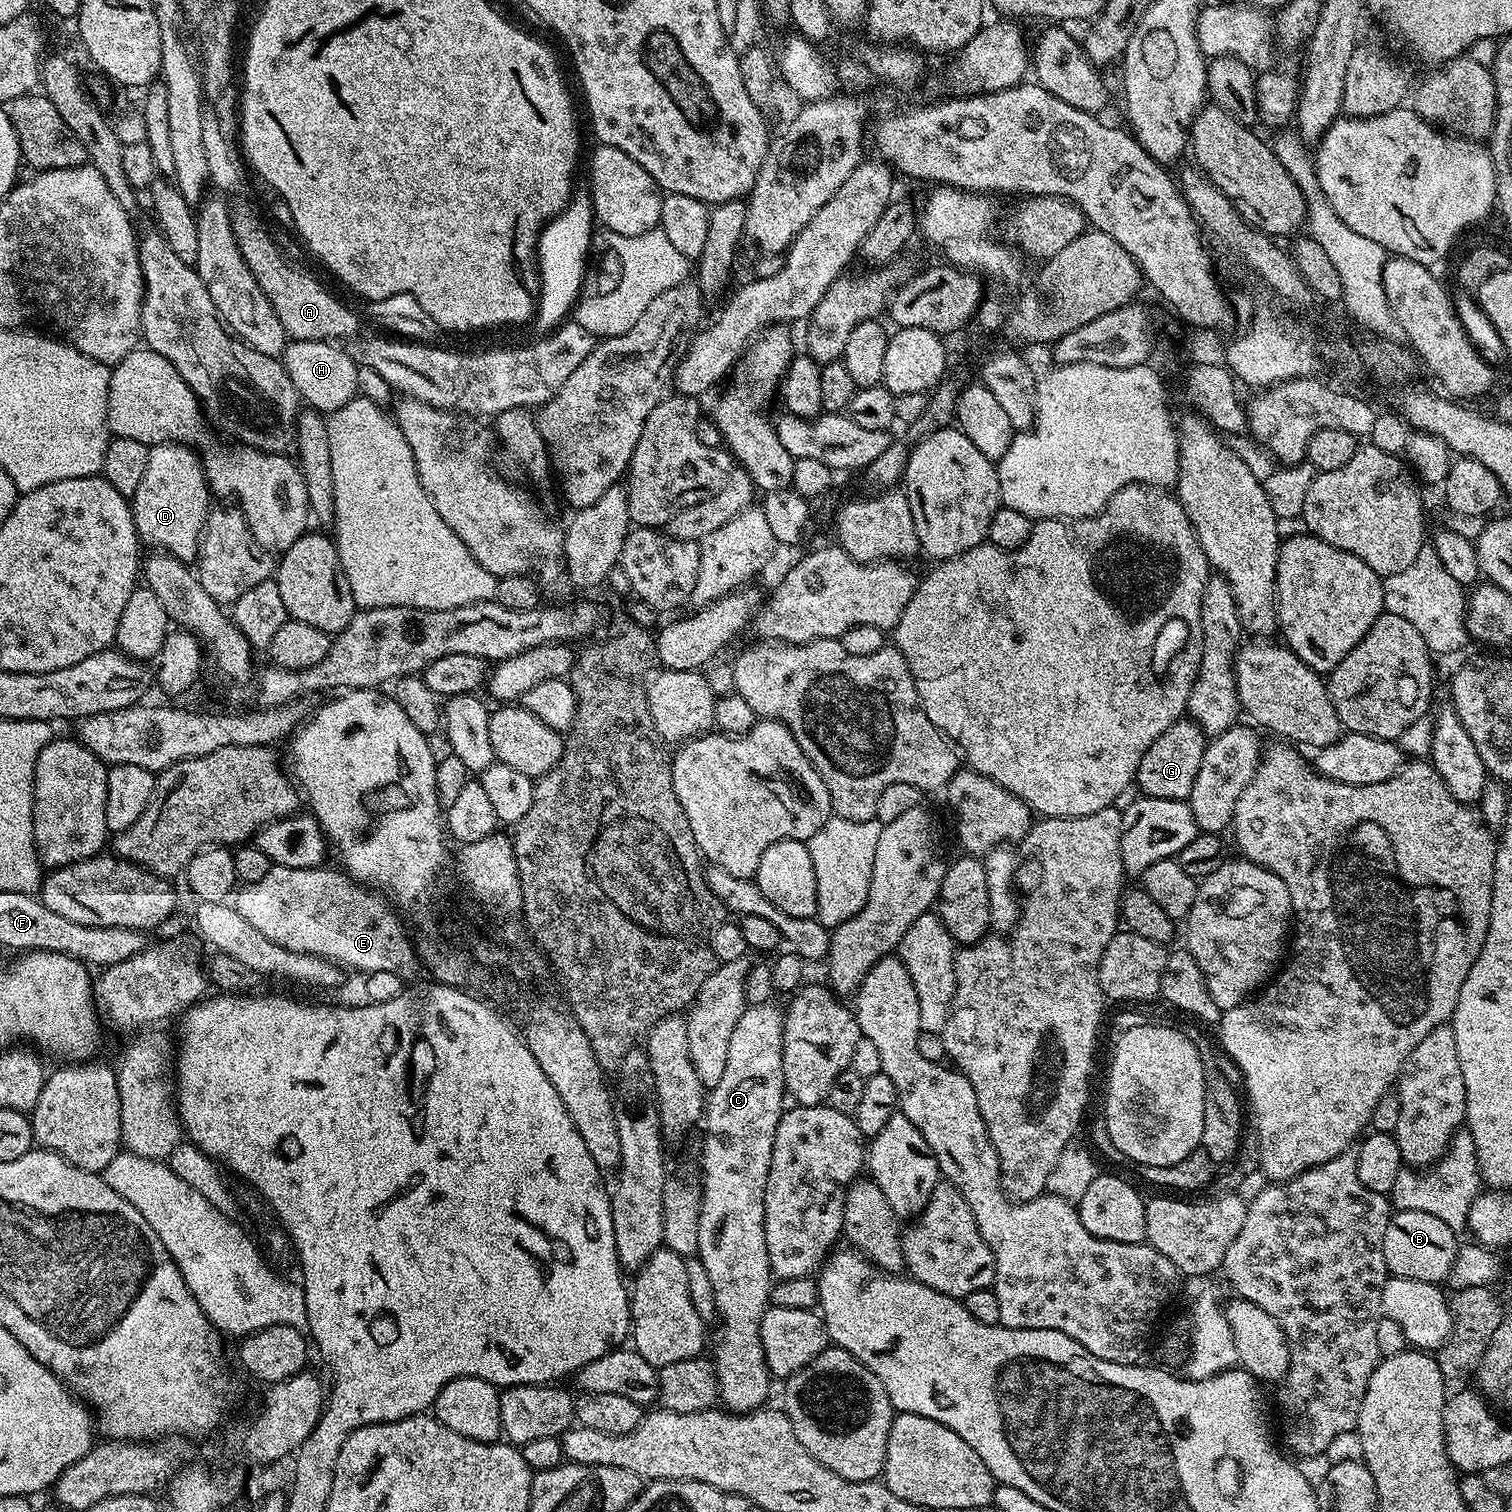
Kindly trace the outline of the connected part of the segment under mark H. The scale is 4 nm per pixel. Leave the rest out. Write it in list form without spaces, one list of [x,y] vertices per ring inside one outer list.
[[[292,340],[284,348],[280,361],[301,399],[311,409],[322,414],[336,412],[359,391],[359,365],[354,363],[347,349],[337,343],[325,340]]]

